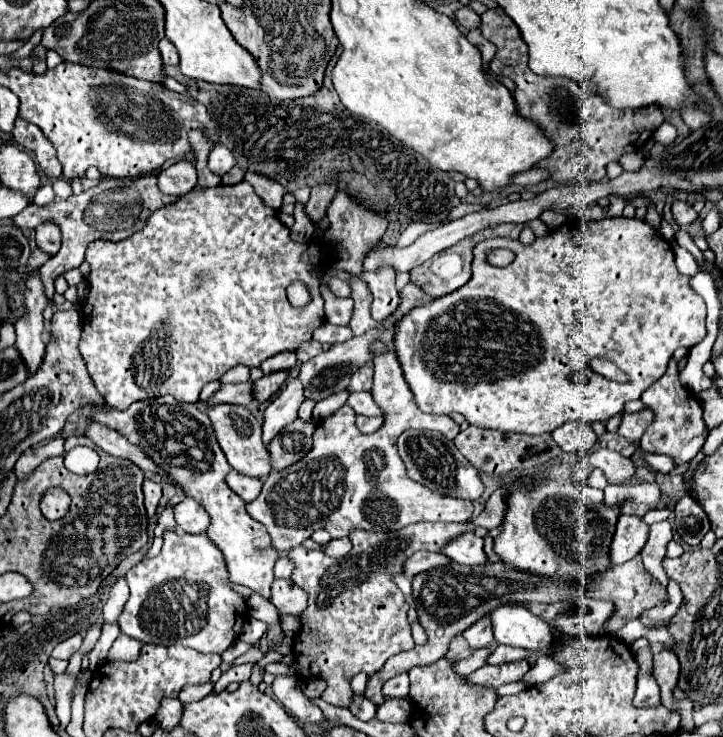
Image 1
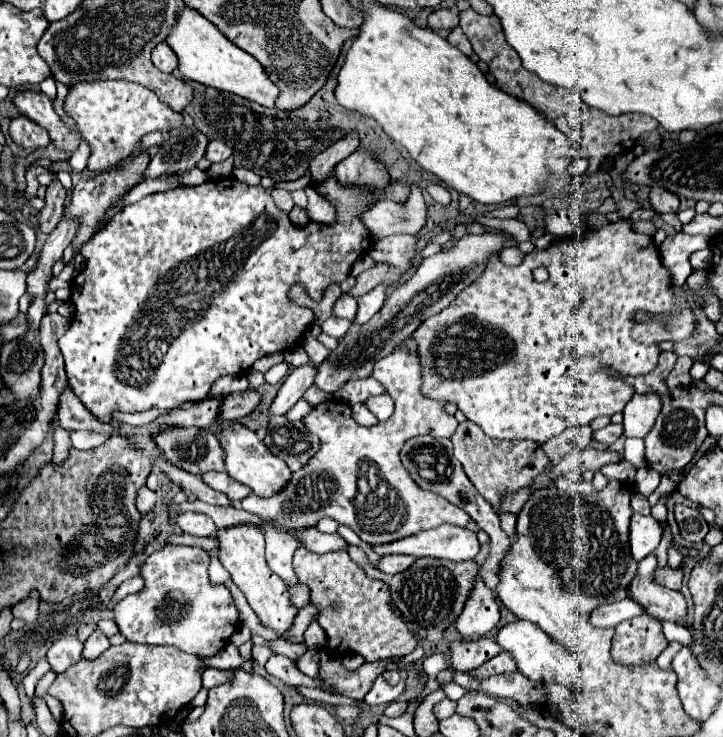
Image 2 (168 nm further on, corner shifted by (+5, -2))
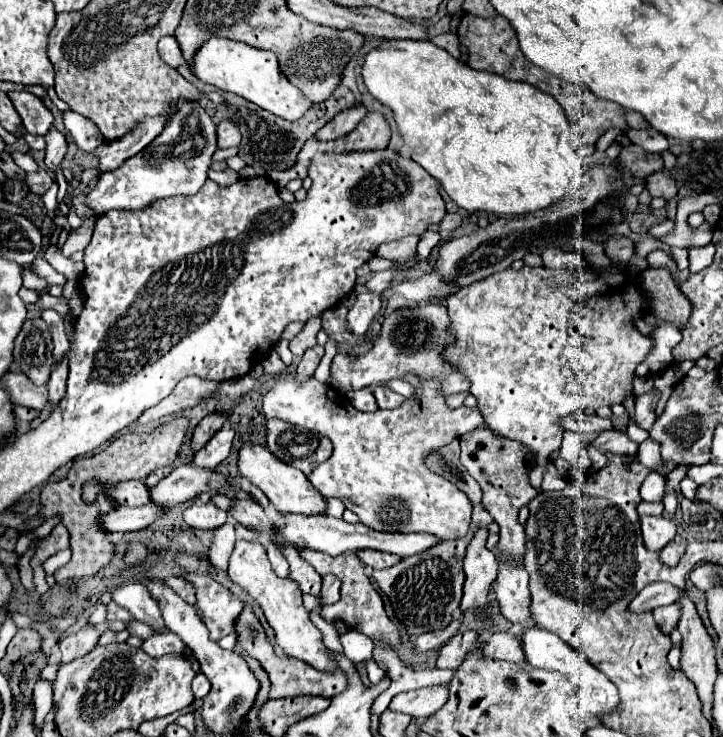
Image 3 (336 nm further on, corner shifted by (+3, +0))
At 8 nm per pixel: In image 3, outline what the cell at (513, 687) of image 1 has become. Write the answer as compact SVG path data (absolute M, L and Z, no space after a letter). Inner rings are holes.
M443 686L419 688L419 690L397 694L391 700L389 710L403 712L413 718L429 718L431 714L435 714L435 710L439 710L447 702L447 698L449 698L449 690Z

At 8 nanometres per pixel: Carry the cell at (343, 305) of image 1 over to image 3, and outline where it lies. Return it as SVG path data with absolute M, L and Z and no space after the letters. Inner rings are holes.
M405 236L401 240L393 240L393 242L387 242L383 244L379 250L377 250L377 256L381 258L387 258L391 262L399 262L399 264L405 264L409 262L415 252L417 252L417 242L419 242L419 236Z

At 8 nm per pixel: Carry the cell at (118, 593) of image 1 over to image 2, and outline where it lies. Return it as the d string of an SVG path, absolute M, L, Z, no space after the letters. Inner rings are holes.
M137 576L137 578L131 578L131 580L127 580L127 582L123 582L121 584L121 588L115 592L115 596L111 598L111 602L109 602L109 608L113 608L121 598L125 598L127 594L135 594L135 592L141 592L145 588L145 582Z

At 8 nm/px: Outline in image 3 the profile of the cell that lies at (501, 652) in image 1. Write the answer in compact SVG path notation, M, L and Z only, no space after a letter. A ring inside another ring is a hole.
M467 630L467 632L457 632L441 650L439 650L439 658L437 658L437 666L439 668L451 668L457 670L463 660L467 658L467 654L471 650L477 650L481 646L479 642L479 634L475 630Z

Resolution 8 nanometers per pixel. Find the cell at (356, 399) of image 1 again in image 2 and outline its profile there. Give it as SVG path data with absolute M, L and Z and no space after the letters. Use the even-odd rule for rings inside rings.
M381 394L381 396L373 396L369 400L365 400L367 408L379 418L379 420L387 420L393 410L395 410L395 404L393 404L393 398L389 394Z

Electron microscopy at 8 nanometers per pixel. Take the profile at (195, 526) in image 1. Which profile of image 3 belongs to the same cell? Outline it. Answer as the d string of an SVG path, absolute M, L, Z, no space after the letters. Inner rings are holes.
M203 504L203 506L189 506L183 512L183 518L191 528L215 530L227 522L227 512L219 510L213 504Z

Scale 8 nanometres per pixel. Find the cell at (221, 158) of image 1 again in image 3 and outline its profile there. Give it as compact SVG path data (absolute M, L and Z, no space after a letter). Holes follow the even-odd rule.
M223 120L219 126L217 126L217 148L233 148L233 146L239 146L241 142L241 134L237 130L237 126L229 120Z

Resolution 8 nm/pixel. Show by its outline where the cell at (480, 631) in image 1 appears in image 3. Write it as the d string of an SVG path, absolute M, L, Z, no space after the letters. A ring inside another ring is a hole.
M479 528L471 544L467 546L467 554L463 560L463 568L467 576L465 588L463 588L463 600L461 600L463 612L487 610L489 604L493 602L489 592L491 592L491 584L497 578L499 564L493 552L485 548L487 534L489 534L487 528Z

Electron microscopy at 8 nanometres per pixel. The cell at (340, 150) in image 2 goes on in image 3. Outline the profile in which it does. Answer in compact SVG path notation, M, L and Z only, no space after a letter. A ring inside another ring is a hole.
M363 104L355 106L355 108L349 108L341 114L337 114L327 126L323 126L319 130L319 134L315 134L317 140L321 142L327 142L327 140L335 140L335 138L341 138L343 134L349 134L351 130L355 130L355 126L359 126L359 122L365 118L365 108Z

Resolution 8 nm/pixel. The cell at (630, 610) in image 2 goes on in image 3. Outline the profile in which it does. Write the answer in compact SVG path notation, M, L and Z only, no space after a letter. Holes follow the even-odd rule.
M655 582L655 584L645 586L645 588L639 592L639 596L635 596L635 598L631 600L629 610L631 610L633 614L643 614L643 612L647 612L647 610L655 610L657 606L673 604L681 594L683 594L683 590L677 590L677 588L671 586L671 584Z

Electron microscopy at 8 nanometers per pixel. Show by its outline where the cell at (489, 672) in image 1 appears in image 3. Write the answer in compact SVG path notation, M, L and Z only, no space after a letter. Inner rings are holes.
M495 632L485 644L485 658L507 660L507 662L523 662L525 654L519 644L519 638L509 632Z

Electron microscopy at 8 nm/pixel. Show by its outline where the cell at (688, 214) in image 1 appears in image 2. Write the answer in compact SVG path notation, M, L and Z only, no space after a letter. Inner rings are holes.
M653 186L651 188L651 194L649 194L649 200L651 200L651 206L655 212L659 214L667 214L667 212L677 212L679 208L679 198L665 190L665 188L659 188L659 186Z

